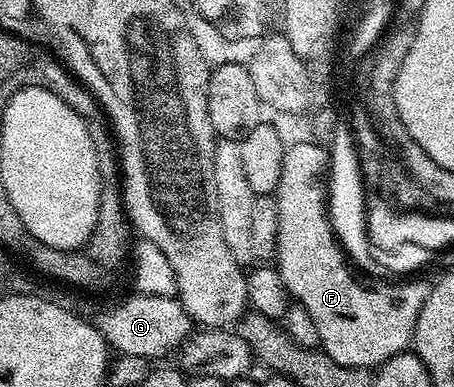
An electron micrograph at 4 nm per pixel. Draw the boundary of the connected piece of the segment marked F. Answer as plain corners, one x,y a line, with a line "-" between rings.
316,141
309,142
289,142
284,149
282,178
278,181
275,193
278,205
278,241
274,266
282,277
289,296
303,305
310,317
314,317
322,350
334,361
338,361
339,365
375,369
390,357
413,346
418,313
422,313
422,305
426,305
426,297
430,297
432,283
416,277
412,279
413,283
394,281
398,283
368,284
352,276
353,268
346,258
344,248
336,239
328,216
329,148

